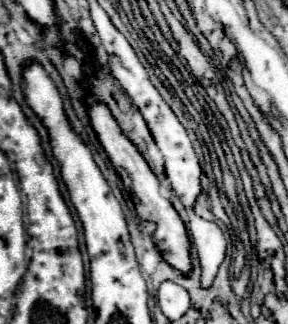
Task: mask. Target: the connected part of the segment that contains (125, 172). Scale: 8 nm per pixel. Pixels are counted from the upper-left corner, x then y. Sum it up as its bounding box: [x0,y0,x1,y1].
[88,98,192,276]

